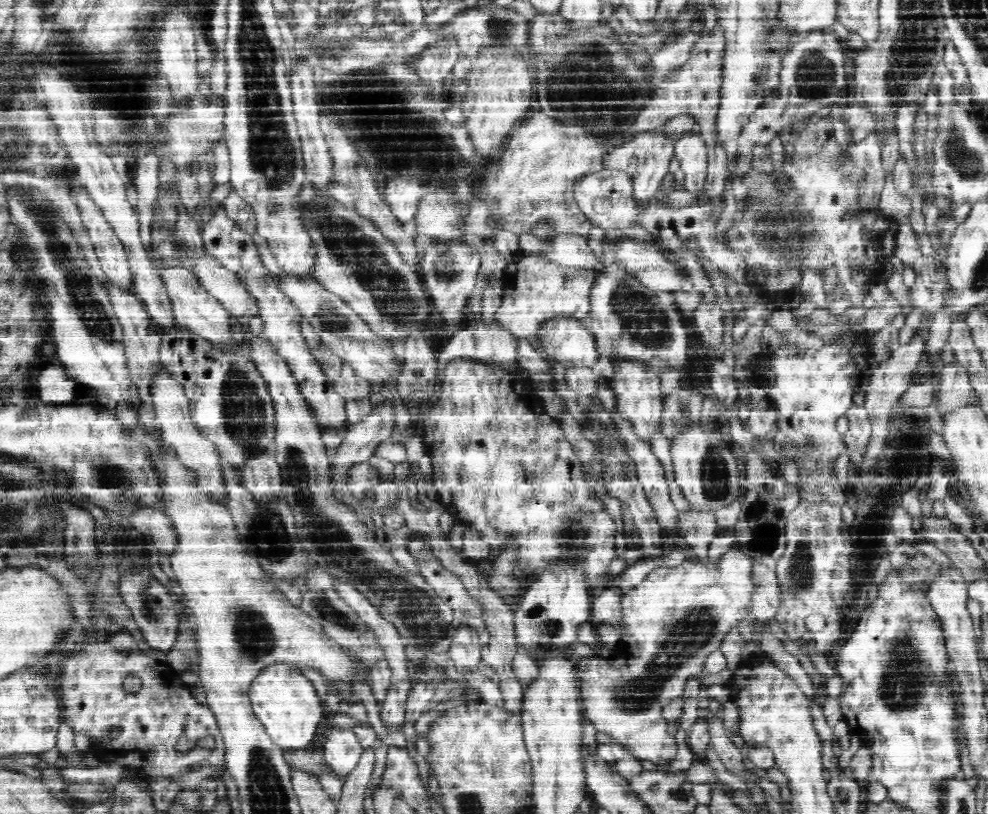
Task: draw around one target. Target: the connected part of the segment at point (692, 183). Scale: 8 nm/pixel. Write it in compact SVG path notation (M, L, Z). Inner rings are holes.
M684 134L679 141L676 141L673 144L674 147L674 155L680 162L681 170L683 172L683 178L685 179L683 185L686 190L690 192L696 192L699 190L703 190L705 188L705 182L707 179L708 172L708 157L706 150L706 143L700 138L699 134Z

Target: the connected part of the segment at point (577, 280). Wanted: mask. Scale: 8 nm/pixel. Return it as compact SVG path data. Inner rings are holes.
M518 250L510 254L504 270L500 276L500 282L503 285L502 302L495 312L497 318L504 328L513 332L520 338L527 338L529 342L540 350L536 345L536 328L542 320L552 318L553 316L566 316L572 318L584 318L588 312L588 290L594 280L595 269L584 268L583 266L558 266L546 258L535 255L530 252Z

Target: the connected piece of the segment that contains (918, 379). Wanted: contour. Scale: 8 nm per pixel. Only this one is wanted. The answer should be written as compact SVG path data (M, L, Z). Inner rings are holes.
M930 333L927 340L922 339L922 344L924 344L924 352L920 354L920 362L918 366L914 368L912 372L912 386L916 384L926 384L926 382L934 382L936 378L940 378L940 388L942 388L942 370L946 366L954 366L959 364L958 359L955 358L954 352L950 350L948 346L948 338L944 342L944 346L936 352L930 352L928 350L928 340L930 340ZM936 374L938 374L936 376Z

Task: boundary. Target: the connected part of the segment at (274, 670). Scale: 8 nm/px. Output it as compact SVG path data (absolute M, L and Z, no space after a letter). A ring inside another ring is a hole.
M288 663L267 666L252 683L249 697L256 717L260 719L272 740L286 751L309 749L314 742L319 724L326 720L322 713L324 702L299 666Z

